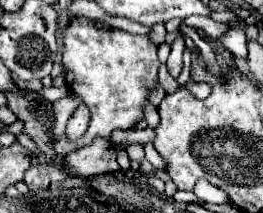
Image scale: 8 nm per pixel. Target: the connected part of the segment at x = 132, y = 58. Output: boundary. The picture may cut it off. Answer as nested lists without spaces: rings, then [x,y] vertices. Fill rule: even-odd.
[[[70,17],[68,27],[62,31],[62,65],[66,69],[66,85],[74,97],[64,97],[54,103],[56,123],[48,133],[56,139],[54,149],[60,155],[68,155],[74,149],[90,145],[96,135],[108,139],[116,129],[130,129],[142,117],[146,93],[158,81],[158,55],[156,45],[142,35],[132,35],[120,29],[98,29],[94,21],[82,17]],[[84,103],[90,109],[91,121],[86,133],[78,141],[66,137],[66,121],[76,107]]]

